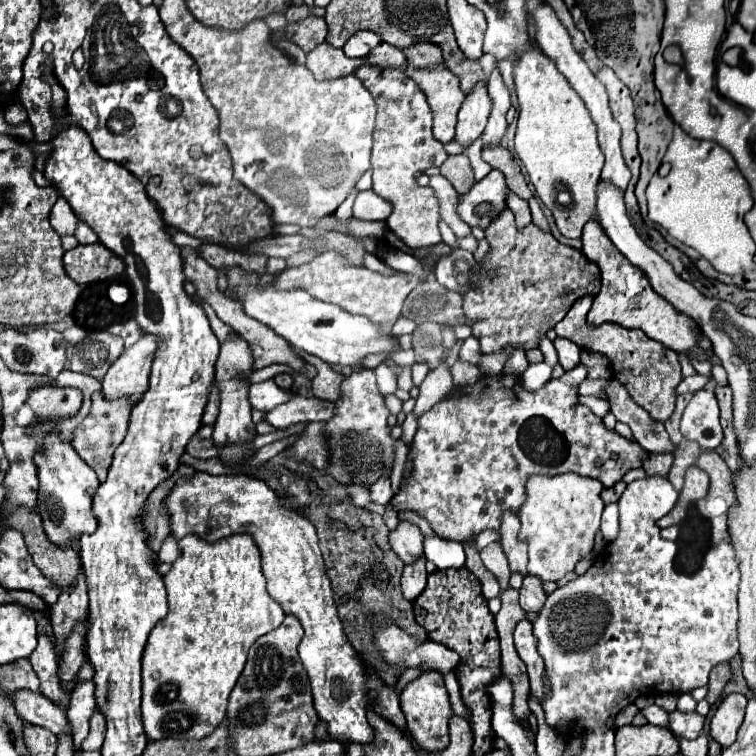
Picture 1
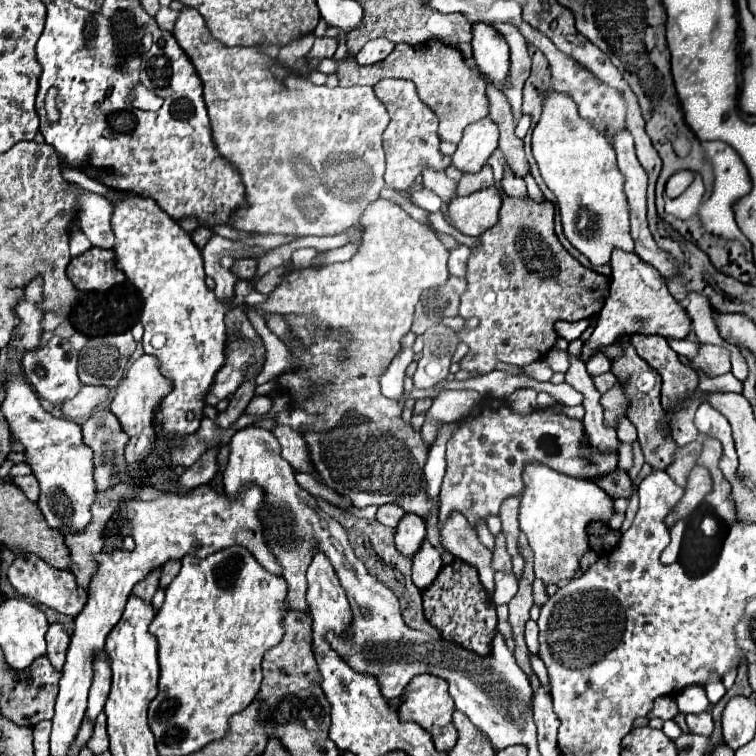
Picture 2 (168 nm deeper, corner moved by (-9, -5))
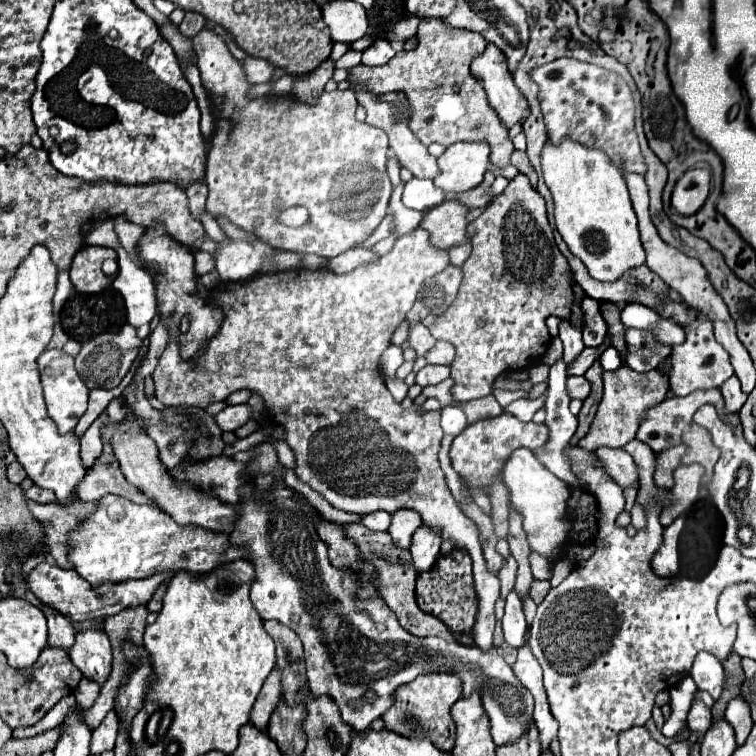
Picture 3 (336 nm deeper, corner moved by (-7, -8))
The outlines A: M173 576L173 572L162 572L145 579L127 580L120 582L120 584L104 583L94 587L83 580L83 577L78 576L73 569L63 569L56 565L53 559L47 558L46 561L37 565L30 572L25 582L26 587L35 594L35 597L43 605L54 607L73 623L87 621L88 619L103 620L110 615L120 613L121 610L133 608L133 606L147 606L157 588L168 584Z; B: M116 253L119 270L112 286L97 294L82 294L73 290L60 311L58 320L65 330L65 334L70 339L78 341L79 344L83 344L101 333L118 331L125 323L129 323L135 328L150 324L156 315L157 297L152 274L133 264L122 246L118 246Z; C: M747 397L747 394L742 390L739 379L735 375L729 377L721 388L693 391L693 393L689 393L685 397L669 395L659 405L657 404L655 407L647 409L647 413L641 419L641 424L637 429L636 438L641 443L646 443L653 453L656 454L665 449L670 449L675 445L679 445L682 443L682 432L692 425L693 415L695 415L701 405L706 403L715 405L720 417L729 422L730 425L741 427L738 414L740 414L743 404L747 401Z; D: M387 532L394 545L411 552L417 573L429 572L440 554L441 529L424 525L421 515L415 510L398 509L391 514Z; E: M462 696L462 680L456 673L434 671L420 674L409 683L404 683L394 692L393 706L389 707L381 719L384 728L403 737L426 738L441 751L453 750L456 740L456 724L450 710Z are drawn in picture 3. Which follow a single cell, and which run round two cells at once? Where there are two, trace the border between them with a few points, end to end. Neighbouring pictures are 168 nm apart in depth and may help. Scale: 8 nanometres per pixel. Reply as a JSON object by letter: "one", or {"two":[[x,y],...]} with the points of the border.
{"A":"one","B":{"two":[[112,285],[122,296],[125,316],[128,322]]},"C":{"two":[[720,388],[723,408],[729,414],[737,415]]},"D":{"two":[[423,524],[412,534],[408,549]]},"E":"one"}

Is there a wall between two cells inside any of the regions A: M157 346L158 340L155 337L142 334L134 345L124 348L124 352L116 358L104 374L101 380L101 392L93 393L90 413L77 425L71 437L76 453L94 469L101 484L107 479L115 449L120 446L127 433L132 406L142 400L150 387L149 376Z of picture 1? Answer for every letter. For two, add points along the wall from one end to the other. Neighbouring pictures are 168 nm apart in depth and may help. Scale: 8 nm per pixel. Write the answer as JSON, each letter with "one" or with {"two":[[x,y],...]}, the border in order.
{"A":{"two":[[101,392],[110,400],[126,397],[132,405]]}}

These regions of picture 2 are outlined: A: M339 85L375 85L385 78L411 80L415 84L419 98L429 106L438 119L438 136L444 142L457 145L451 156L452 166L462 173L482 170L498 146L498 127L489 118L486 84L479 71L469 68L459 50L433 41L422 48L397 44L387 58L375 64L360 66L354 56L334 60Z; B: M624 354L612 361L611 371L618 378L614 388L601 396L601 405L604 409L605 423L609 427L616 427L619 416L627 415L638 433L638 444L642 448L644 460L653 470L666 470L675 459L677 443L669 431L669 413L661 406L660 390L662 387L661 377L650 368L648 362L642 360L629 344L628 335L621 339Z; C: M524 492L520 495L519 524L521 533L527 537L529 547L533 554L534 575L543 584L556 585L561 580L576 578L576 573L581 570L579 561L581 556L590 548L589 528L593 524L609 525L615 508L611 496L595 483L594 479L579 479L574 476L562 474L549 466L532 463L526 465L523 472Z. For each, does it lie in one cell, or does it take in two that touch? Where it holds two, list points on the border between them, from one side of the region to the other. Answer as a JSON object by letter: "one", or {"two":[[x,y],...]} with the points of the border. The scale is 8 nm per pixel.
{"A":{"two":[[487,116],[475,120],[468,125],[462,131],[457,145]]},"B":{"two":[[618,383],[621,384],[627,400],[626,414]]},"C":"one"}

